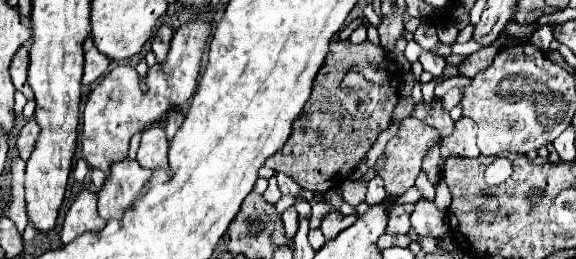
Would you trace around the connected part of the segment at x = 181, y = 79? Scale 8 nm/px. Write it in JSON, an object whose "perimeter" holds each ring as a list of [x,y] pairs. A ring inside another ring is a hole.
{"perimeter":[[[202,20],[182,24],[170,40],[170,50],[164,62],[158,62],[148,70],[144,78],[148,86],[146,92],[140,88],[140,78],[132,66],[116,66],[100,80],[100,84],[90,92],[82,112],[82,154],[92,168],[110,176],[112,164],[128,158],[128,144],[136,132],[154,126],[168,110],[180,110],[192,98],[208,36],[210,24]]]}

